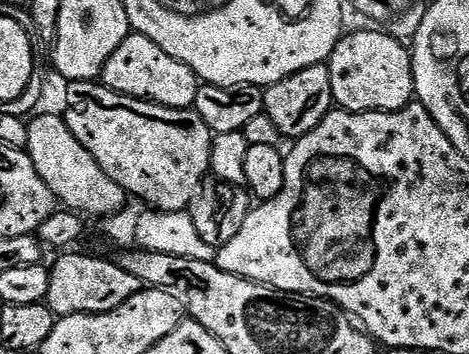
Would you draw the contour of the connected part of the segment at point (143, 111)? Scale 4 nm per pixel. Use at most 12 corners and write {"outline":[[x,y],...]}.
{"outline":[[65,87],[72,136],[127,195],[186,210],[210,174],[192,108]]}

